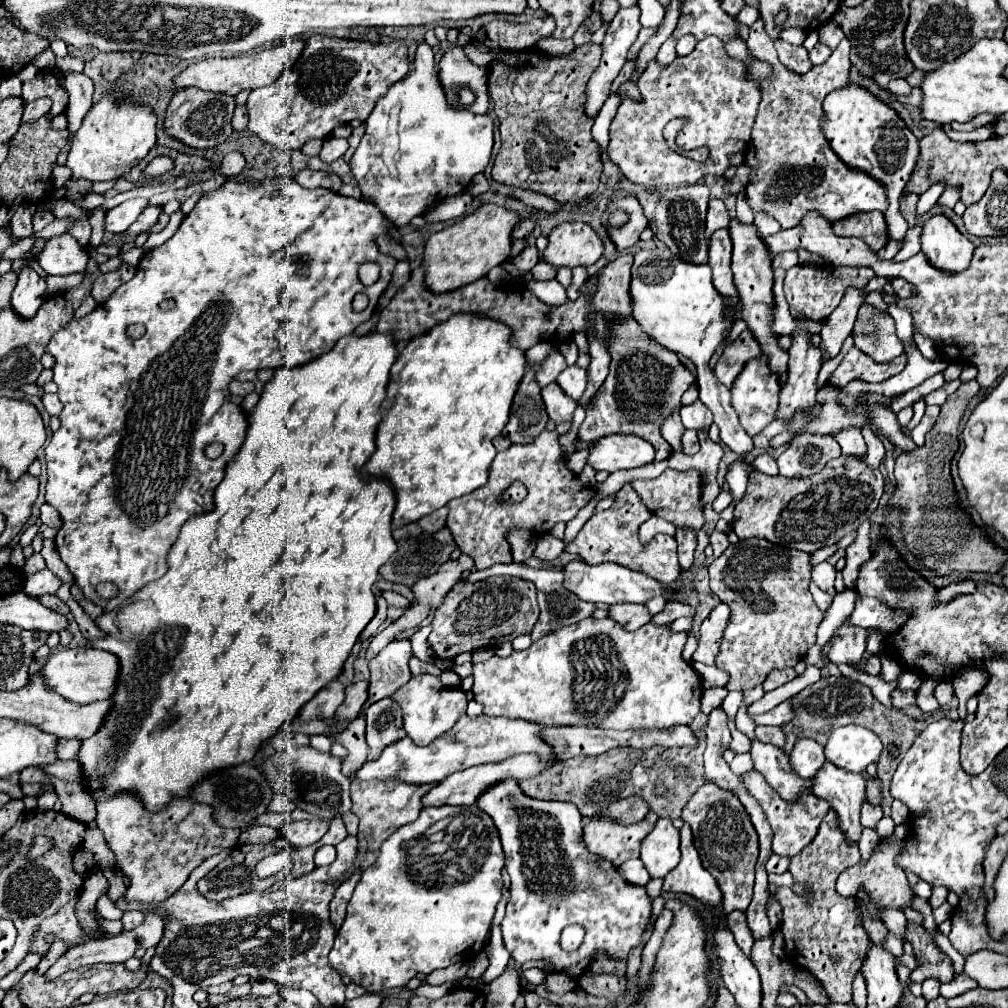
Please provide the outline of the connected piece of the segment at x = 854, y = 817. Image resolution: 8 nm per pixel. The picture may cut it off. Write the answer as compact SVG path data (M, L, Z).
M825 760L825 764L811 780L813 780L813 794L817 798L825 798L831 804L849 840L857 842L863 828L859 822L859 810L861 804L865 802L863 776L845 772L835 764L831 764L829 760Z

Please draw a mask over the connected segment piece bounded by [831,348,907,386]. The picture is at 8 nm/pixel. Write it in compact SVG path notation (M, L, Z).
M851 348L849 354L841 360L839 368L831 374L831 382L841 386L855 378L861 378L865 382L883 382L893 374L899 374L905 368L905 362L907 356L901 354L897 360L891 360L889 364L877 364L857 348Z

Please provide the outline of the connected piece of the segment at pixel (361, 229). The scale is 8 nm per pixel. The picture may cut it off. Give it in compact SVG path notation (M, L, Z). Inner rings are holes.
M275 176L275 178L259 180L257 186L239 184L239 182L225 182L221 188L205 192L203 198L199 198L195 208L191 210L191 214L185 216L185 220L189 218L189 230L177 230L177 234L173 238L169 238L163 246L153 248L147 254L143 254L135 276L129 282L121 284L107 302L99 304L85 318L73 318L69 324L59 328L51 336L45 352L55 356L55 366L53 366L55 378L53 380L59 386L59 400L63 402L63 412L59 416L61 418L61 428L53 434L53 438L51 438L51 442L45 450L47 478L49 478L45 500L47 500L47 504L51 504L53 508L59 510L61 520L63 520L63 526L59 528L59 532L55 536L55 546L61 554L61 560L71 570L71 574L75 578L75 584L85 592L85 598L95 602L97 606L101 606L105 612L121 608L125 604L125 600L129 600L135 592L139 592L147 582L161 578L167 572L165 558L167 558L171 546L175 544L183 522L193 514L211 510L213 490L221 482L227 462L237 454L239 446L243 444L245 430L247 430L247 414L239 406L235 406L233 402L227 400L227 386L233 380L233 376L237 372L243 372L243 370L261 370L261 368L273 368L275 370L275 368L301 366L301 364L307 364L307 362L319 358L321 354L333 350L333 346L337 344L339 338L351 334L359 324L369 320L375 306L377 306L377 300L385 292L397 260L389 254L381 254L375 238L379 238L379 236L391 238L391 234L387 230L387 228L393 226L391 220L371 202L365 202L365 200L353 198L353 196L341 196L337 192L334 193L325 189L313 188L313 190L307 190L295 178ZM273 190L281 190L281 196L273 198L271 196ZM365 262L377 262L379 268L381 268L379 280L371 286L365 286L359 280L359 266L365 264ZM357 292L365 292L369 296L369 308L365 308L359 314L355 314L351 310L351 300ZM167 298L173 298L177 306L173 310L163 312L159 308L159 304ZM129 324L143 324L147 328L147 332L139 340L131 340L125 334L125 328ZM209 442L221 442L225 446L225 452L221 454L221 460L207 460L207 456L203 454L203 448ZM99 582L117 584L119 596L113 598L113 600L101 600L95 592L95 586Z

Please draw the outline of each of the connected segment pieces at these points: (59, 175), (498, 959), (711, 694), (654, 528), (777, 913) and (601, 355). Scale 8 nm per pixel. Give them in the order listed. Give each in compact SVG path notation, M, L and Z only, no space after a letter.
M55 166L52 171L51 178L56 188L64 186L65 182L71 178L71 172L67 166Z
M499 926L491 928L485 952L489 956L489 968L485 970L485 974L481 978L485 982L491 982L491 980L495 980L497 976L503 974L503 970L505 970L505 966L509 962L509 952L503 946L503 938L501 938L501 928Z
M725 687L704 690L701 697L701 711L709 715L715 707L722 704L722 696L726 696Z
M651 516L647 522L643 522L639 526L639 540L642 544L647 544L659 532L667 532L669 536L673 536L675 534L675 526L665 522L665 520L661 520L661 518L657 518L657 516Z
M771 886L771 906L767 908L767 916L769 916L769 920L771 920L771 926L773 926L773 930L777 930L779 928L779 922L781 922L781 906L779 906L779 902L775 900L775 886Z
M589 336L589 356L591 356L591 364L587 368L587 376L589 376L589 388L585 390L585 394L581 396L581 406L587 410L593 404L593 398L597 396L597 390L601 388L601 384L605 382L607 374L609 374L609 350L601 348L601 344L597 344L597 340L593 340L593 336Z

